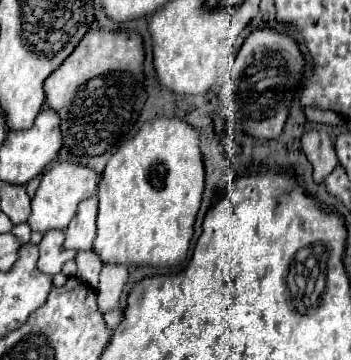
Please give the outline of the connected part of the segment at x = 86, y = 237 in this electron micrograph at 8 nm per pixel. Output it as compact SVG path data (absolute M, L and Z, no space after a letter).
M96 196L80 202L76 216L66 228L64 240L66 250L92 250L96 238L96 210L98 210Z

